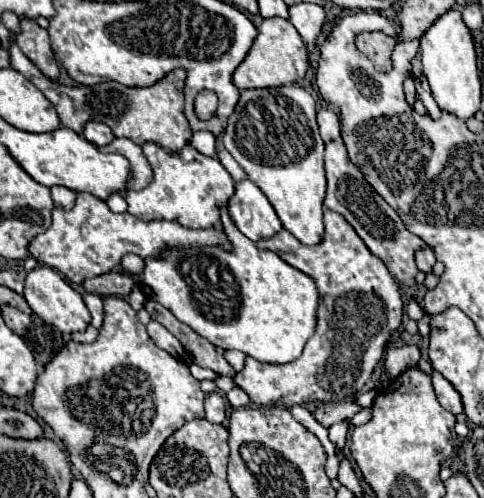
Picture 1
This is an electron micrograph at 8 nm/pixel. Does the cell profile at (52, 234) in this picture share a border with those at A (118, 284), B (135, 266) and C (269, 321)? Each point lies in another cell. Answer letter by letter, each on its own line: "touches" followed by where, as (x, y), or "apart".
A: touches (98, 275)
B: touches (132, 253)
C: touches (199, 244)

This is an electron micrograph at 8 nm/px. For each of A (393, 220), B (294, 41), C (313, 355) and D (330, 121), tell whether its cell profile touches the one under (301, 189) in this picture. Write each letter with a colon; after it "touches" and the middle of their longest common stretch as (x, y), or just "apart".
A: touches (325, 175)
B: touches (270, 87)
C: touches (302, 242)
D: touches (318, 127)

